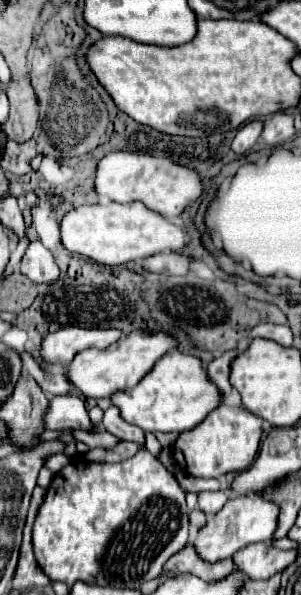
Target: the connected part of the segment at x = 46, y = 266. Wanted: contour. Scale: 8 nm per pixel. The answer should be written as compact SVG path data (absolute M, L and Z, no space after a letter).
M30 242L26 254L22 256L20 272L32 282L52 282L60 274L50 250L46 250L42 242Z

